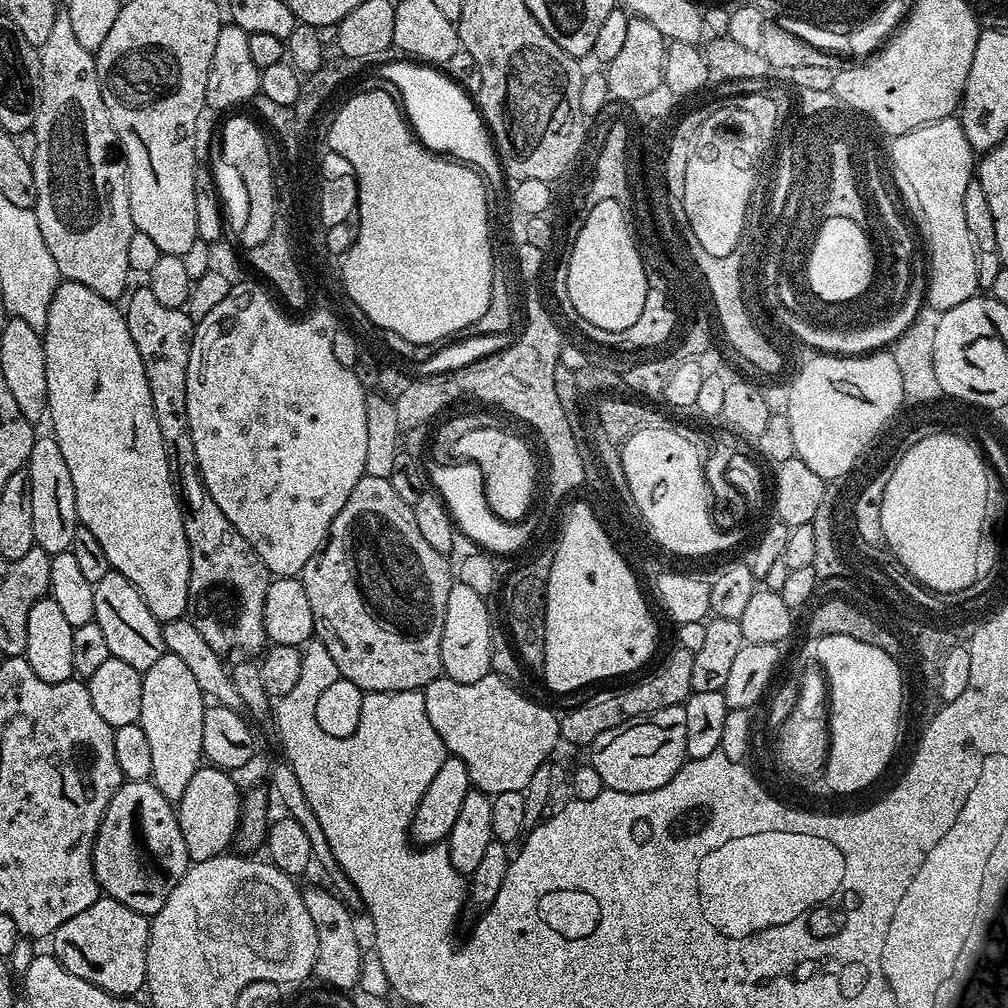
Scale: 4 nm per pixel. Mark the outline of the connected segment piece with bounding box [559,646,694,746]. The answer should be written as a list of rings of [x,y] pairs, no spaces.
[[[679,646],[673,648],[673,652],[649,676],[641,675],[639,678],[636,678],[641,678],[641,680],[636,680],[633,684],[626,685],[625,688],[612,688],[609,692],[596,692],[589,700],[582,701],[577,708],[570,709],[565,716],[561,715],[559,717],[561,741],[568,746],[577,746],[576,744],[591,746],[594,738],[598,738],[598,734],[602,734],[606,730],[614,730],[614,726],[622,726],[633,720],[640,719],[641,716],[649,716],[658,710],[666,710],[666,706],[683,704],[693,693],[690,686],[690,673],[694,666],[694,658],[690,650]]]

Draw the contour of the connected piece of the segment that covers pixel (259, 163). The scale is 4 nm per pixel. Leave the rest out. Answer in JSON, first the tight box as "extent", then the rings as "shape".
{"extent":[218,116,275,250],"shape":[[[232,116],[224,124],[218,136],[218,143],[222,146],[222,154],[246,185],[246,195],[250,198],[250,211],[246,218],[246,226],[242,229],[242,238],[239,242],[241,249],[247,250],[266,242],[270,238],[275,216],[275,182],[274,161],[272,152],[268,149],[268,140],[264,132],[248,116]]]}

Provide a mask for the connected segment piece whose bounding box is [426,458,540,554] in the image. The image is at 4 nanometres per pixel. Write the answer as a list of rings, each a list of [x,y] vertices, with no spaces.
[[[466,458],[459,462],[447,464],[429,463],[426,468],[427,475],[434,483],[435,491],[440,493],[448,511],[452,513],[453,521],[461,533],[464,532],[473,540],[473,545],[487,550],[489,553],[512,552],[520,548],[532,536],[536,523],[540,518],[535,512],[529,512],[521,517],[507,517],[505,511],[500,513],[492,508],[492,496],[488,496],[488,476],[474,458]]]

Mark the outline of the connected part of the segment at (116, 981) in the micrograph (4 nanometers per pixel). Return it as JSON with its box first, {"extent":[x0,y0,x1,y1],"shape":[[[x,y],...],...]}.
{"extent":[50,895,149,998],"shape":[[[101,895],[94,906],[82,910],[82,914],[70,918],[70,922],[62,922],[62,926],[54,930],[50,952],[70,974],[78,974],[78,978],[106,990],[111,996],[132,998],[146,984],[149,923],[149,917]]]}

